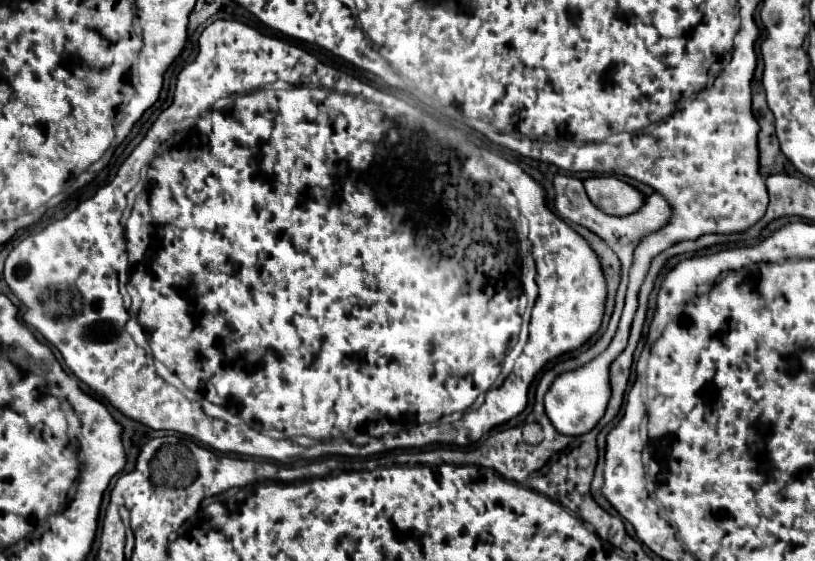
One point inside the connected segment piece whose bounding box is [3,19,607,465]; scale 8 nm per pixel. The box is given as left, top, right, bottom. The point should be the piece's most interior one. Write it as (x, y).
(258, 271)

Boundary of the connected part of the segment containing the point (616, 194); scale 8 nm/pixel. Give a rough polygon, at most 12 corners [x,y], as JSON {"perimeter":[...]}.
{"perimeter":[[613,175],[583,183],[593,205],[623,217],[643,205],[635,187]]}

